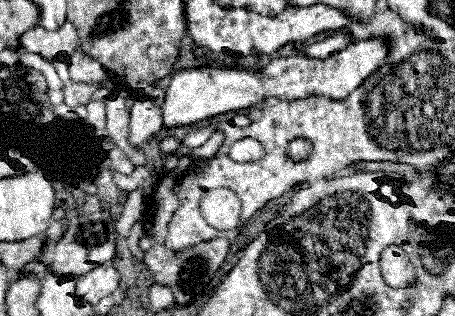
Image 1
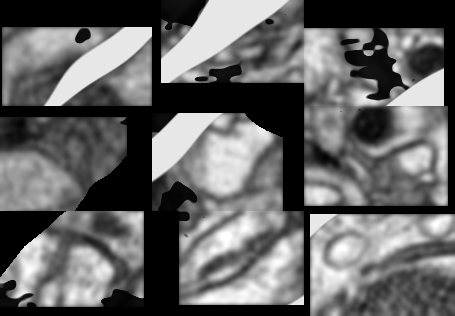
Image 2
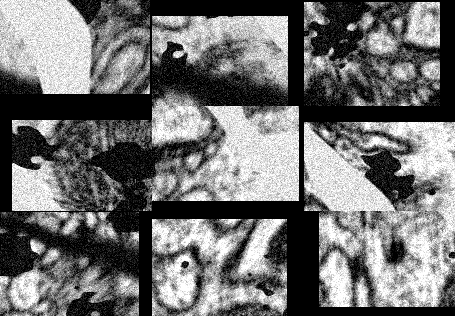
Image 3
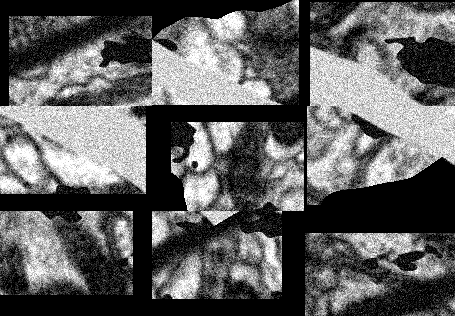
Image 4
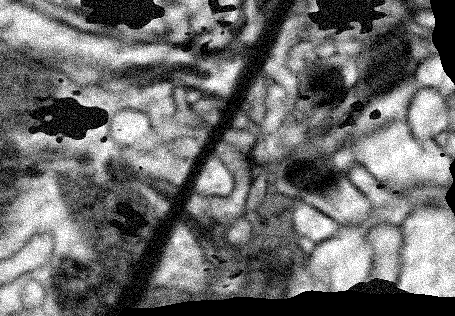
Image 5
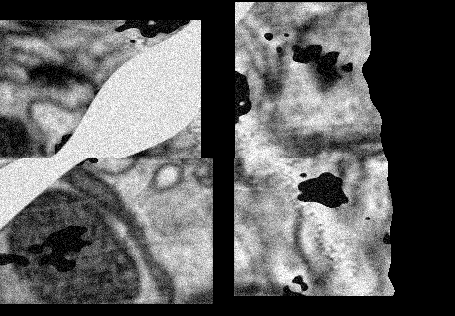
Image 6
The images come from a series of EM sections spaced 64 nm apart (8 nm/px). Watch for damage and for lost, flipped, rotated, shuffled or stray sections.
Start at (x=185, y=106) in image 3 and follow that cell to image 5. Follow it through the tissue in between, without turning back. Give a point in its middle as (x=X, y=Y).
(x=114, y=64)

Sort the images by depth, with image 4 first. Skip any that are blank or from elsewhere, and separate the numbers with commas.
4, 5, 2, 1, 6, 3

